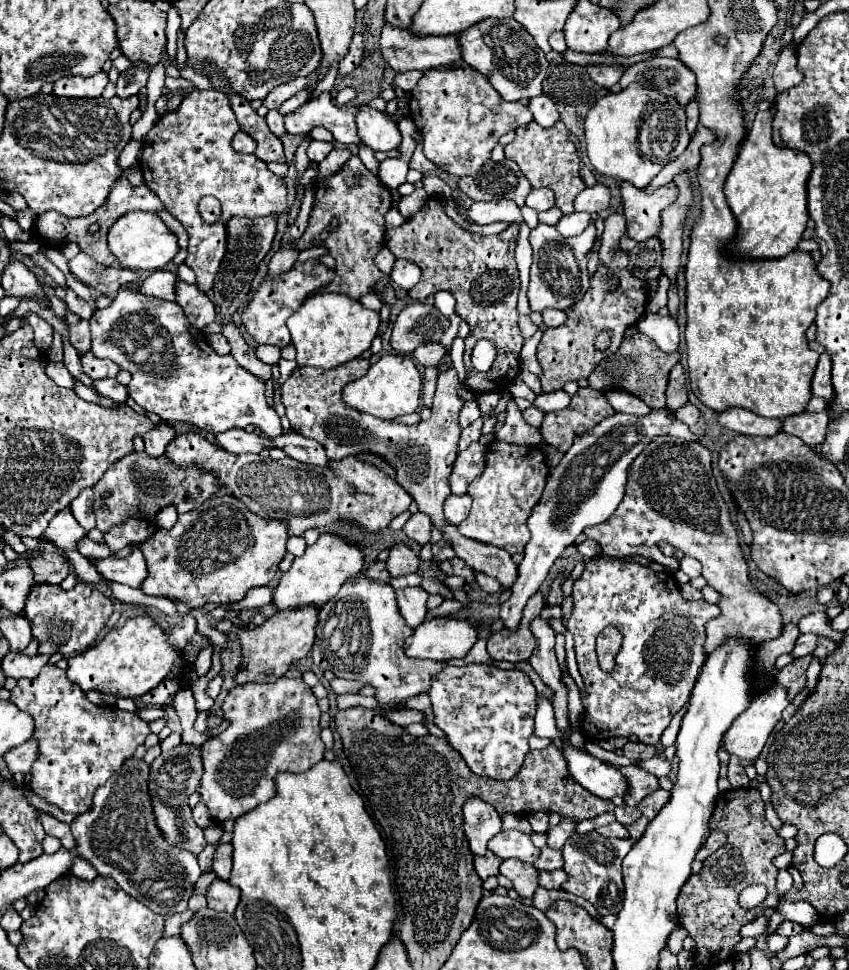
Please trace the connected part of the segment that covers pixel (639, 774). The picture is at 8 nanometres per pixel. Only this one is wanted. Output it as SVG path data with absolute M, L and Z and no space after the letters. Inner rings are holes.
M635 763L629 767L621 767L621 773L629 781L629 795L625 795L625 803L631 807L635 807L643 797L659 789L659 779L653 773L637 767Z

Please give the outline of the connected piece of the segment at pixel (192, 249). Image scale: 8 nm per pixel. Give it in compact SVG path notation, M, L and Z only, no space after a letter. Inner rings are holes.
M195 89L193 93L189 93L183 99L183 103L179 105L179 109L175 113L167 113L153 125L153 129L145 135L143 151L139 157L145 185L155 191L155 195L165 203L169 213L177 221L181 221L181 225L189 231L189 255L185 259L185 265L189 265L193 269L193 273L197 275L197 287L203 293L211 291L213 277L225 255L225 223L227 223L227 219L231 219L235 215L237 217L259 217L259 215L269 215L269 213L279 215L287 205L287 189L285 189L283 177L271 173L267 169L267 165L261 159L257 159L255 155L243 155L243 153L233 151L231 139L237 131L239 131L239 125L237 125L237 119L231 111L231 105L229 105L229 99L225 93L213 91L213 89L209 89L209 91ZM205 195L211 195L211 197L219 199L219 203L221 203L221 219L215 225L201 225L201 215L197 211L197 203Z

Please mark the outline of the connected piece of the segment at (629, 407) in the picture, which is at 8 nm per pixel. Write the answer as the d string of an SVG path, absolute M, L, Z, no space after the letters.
M609 391L609 395L605 395L609 405L615 409L615 411L621 411L621 413L629 413L629 415L647 415L651 409L641 403L641 399L637 399L635 395L625 395L625 391Z

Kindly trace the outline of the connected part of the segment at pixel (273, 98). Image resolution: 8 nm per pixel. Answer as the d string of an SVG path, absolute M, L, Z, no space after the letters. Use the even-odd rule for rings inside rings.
M301 77L301 79L293 79L289 83L283 83L283 85L277 85L263 101L263 105L267 109L277 109L283 101L287 101L291 95L295 95L297 91L301 91L303 87L307 87L307 79Z

